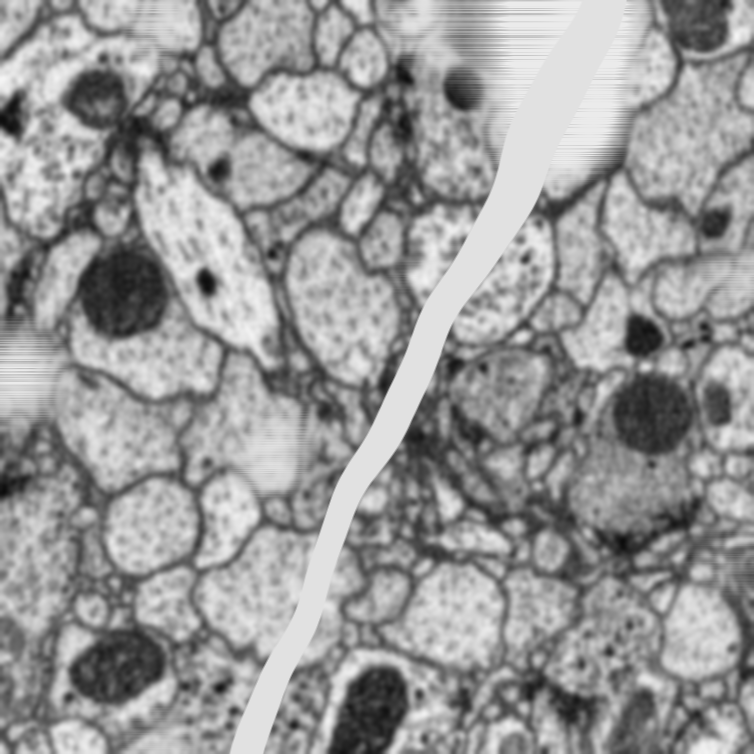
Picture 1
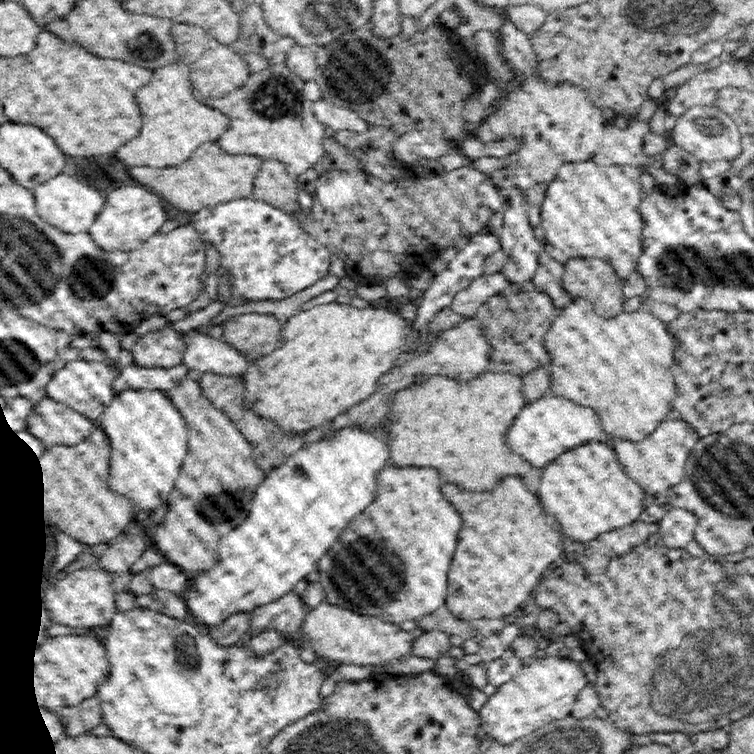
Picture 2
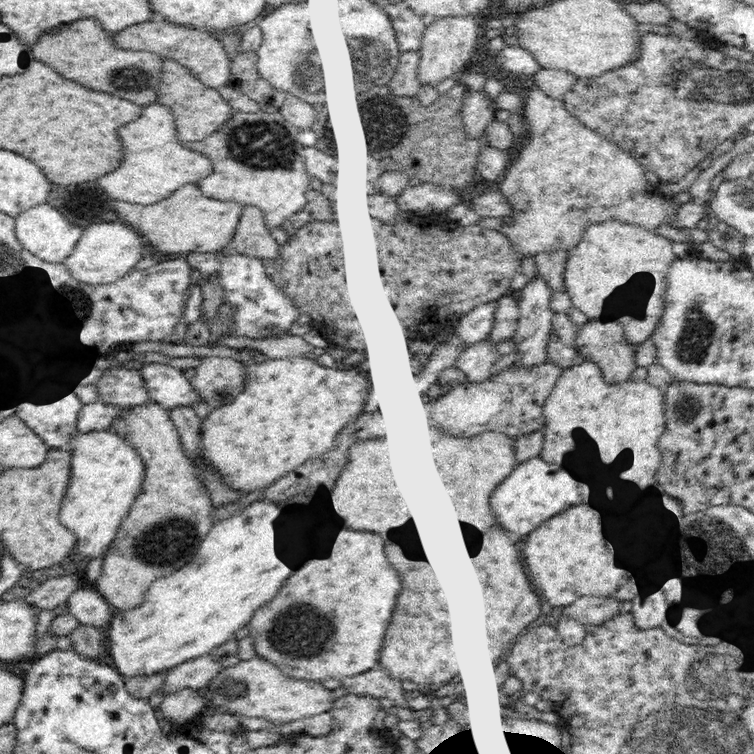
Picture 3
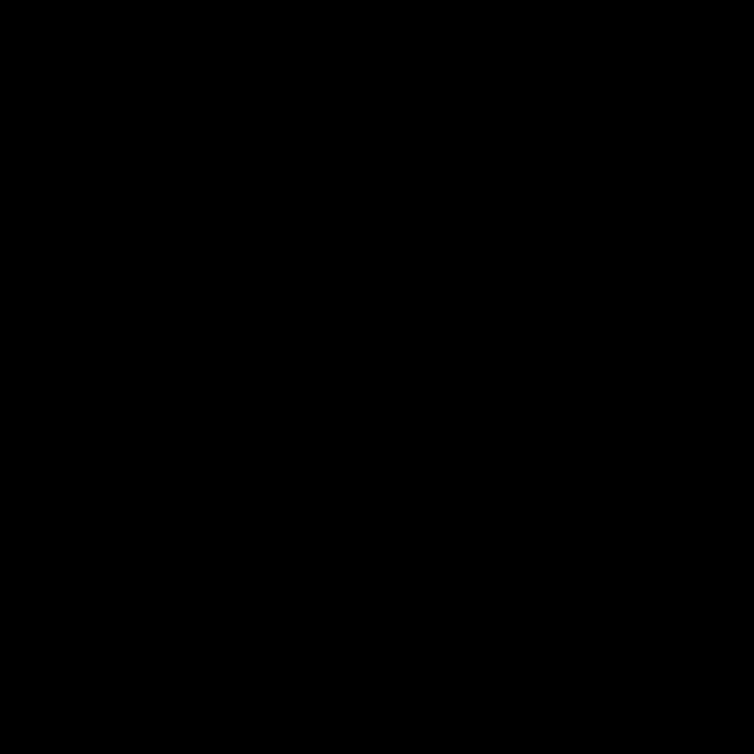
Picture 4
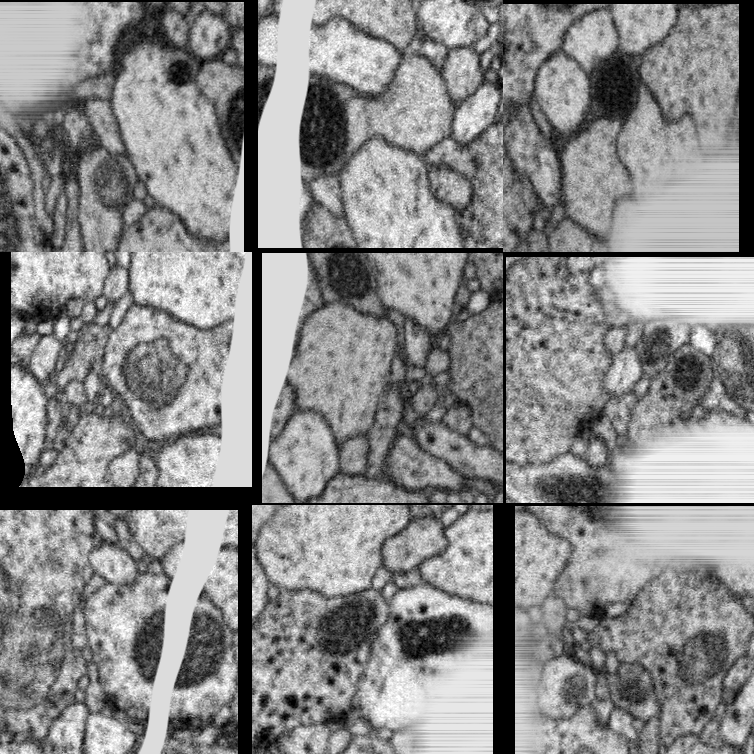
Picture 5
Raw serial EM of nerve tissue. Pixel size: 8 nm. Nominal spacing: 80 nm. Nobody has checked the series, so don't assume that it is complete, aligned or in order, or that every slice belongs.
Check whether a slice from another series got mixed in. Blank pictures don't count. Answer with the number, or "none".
none

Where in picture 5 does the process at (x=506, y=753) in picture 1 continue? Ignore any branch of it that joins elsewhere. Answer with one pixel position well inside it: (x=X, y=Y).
(x=566, y=686)

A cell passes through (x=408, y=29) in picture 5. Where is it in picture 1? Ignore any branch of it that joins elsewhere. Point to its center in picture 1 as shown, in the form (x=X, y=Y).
(x=276, y=30)

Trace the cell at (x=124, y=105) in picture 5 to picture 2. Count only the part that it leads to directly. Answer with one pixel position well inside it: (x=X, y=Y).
(x=301, y=506)

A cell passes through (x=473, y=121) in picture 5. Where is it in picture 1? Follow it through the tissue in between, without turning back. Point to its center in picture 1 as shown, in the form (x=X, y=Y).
(x=366, y=198)

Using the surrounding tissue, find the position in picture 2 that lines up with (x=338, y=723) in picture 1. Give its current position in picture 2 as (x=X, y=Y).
(x=732, y=296)

